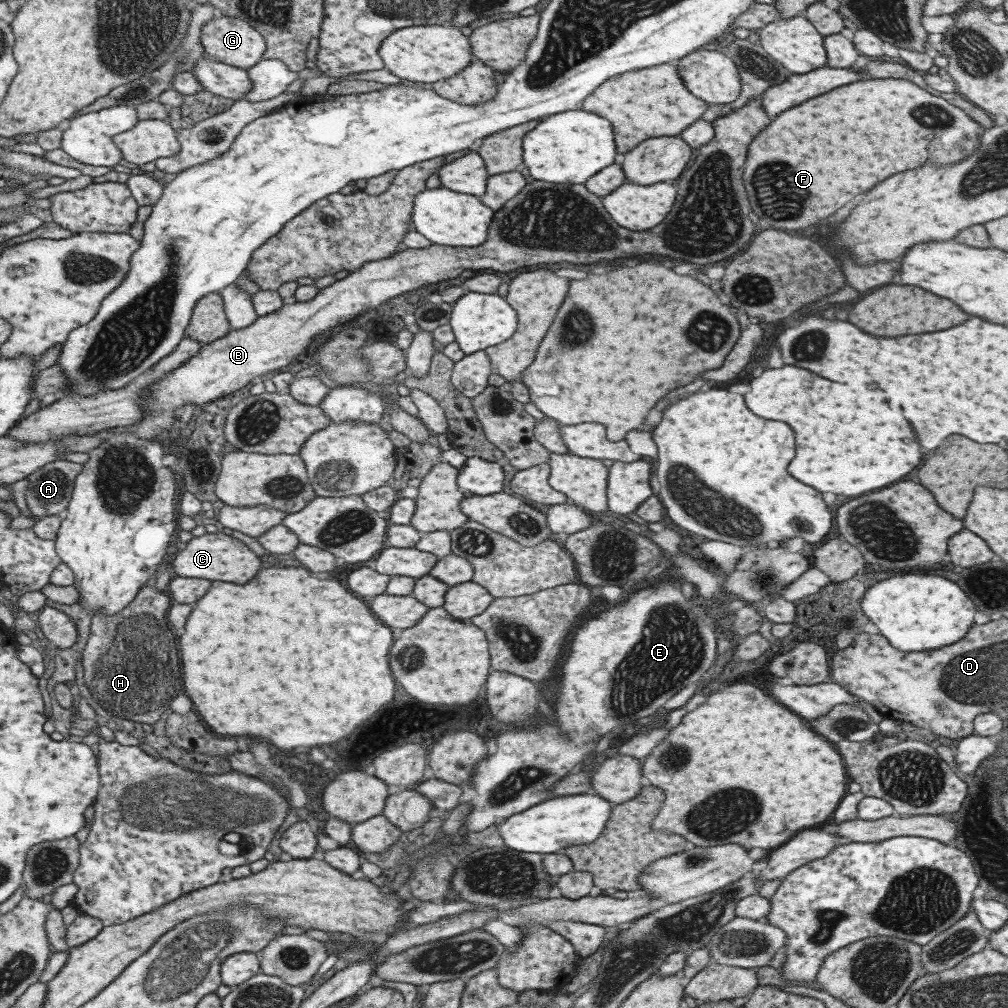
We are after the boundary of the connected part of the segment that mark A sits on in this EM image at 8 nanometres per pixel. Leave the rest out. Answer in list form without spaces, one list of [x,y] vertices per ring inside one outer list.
[[[57,459],[28,474],[24,498],[29,513],[42,518],[64,510],[79,471],[81,464]]]

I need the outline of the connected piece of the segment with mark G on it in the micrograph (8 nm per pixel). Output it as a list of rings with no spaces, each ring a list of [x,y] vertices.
[[[225,15],[219,18],[211,17],[201,25],[199,41],[209,59],[228,64],[229,66],[246,69],[255,65],[262,58],[266,44],[259,31],[249,26],[249,23],[235,17]]]

